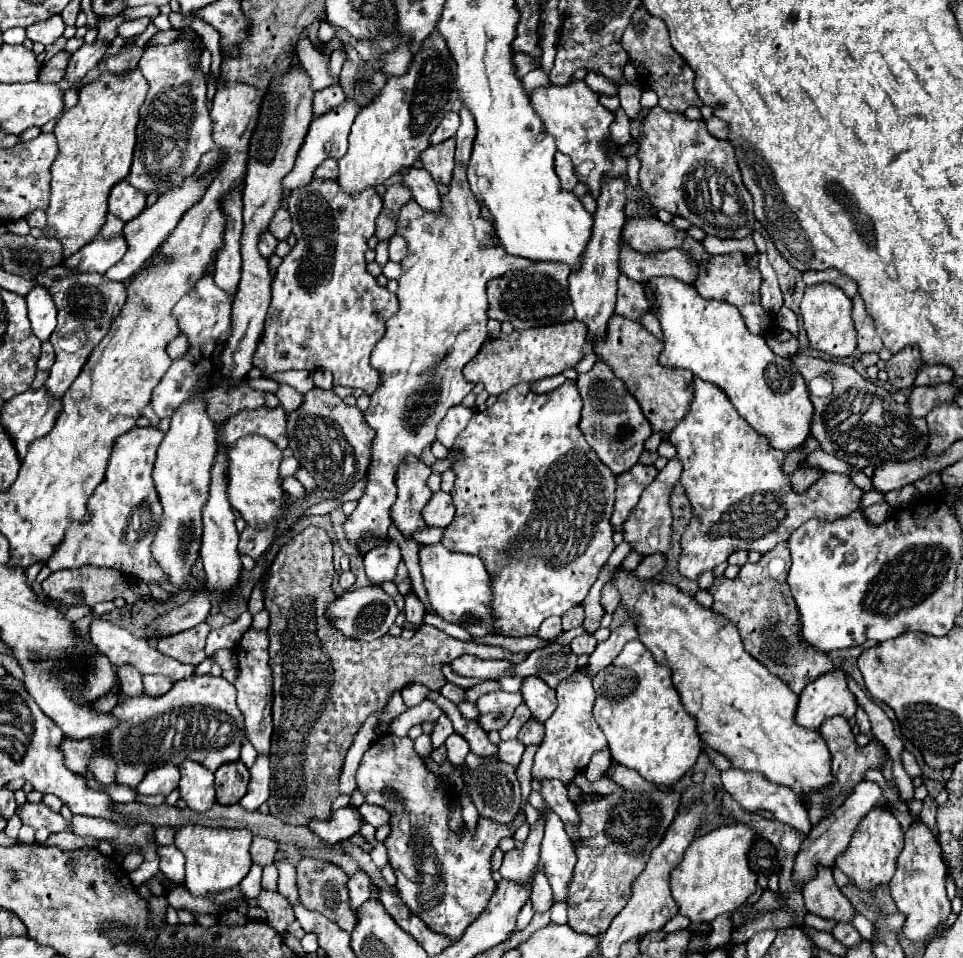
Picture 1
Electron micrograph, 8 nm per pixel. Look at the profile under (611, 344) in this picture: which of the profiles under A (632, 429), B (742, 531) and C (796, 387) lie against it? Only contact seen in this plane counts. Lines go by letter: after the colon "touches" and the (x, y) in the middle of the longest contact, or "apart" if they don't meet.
A: touches (628, 391)
B: touches (688, 407)
C: touches (671, 367)

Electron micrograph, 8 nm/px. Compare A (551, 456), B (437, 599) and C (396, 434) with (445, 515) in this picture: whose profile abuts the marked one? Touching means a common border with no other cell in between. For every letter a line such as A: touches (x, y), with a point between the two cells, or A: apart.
A: touches (455, 509)
B: apart
C: apart

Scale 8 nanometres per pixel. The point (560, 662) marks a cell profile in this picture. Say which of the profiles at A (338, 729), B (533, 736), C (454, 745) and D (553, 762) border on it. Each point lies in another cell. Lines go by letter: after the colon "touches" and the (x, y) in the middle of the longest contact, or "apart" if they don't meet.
A: touches (521, 660)
B: apart
C: apart
D: touches (562, 681)

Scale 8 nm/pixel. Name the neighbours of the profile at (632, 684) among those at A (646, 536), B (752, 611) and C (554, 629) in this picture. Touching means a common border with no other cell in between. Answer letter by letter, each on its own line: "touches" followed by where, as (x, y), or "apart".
A: apart
B: apart
C: apart

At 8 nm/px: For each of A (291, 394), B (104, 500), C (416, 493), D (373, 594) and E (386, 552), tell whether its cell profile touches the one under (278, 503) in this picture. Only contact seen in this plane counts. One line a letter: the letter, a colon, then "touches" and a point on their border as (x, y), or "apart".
A: apart
B: apart
C: apart
D: apart
E: apart

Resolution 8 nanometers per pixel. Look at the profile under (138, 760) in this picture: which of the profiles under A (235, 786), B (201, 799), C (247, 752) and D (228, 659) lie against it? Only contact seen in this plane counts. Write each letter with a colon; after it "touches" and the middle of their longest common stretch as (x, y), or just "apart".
A: touches (226, 762)
B: touches (197, 763)
C: touches (240, 748)
D: touches (227, 680)

